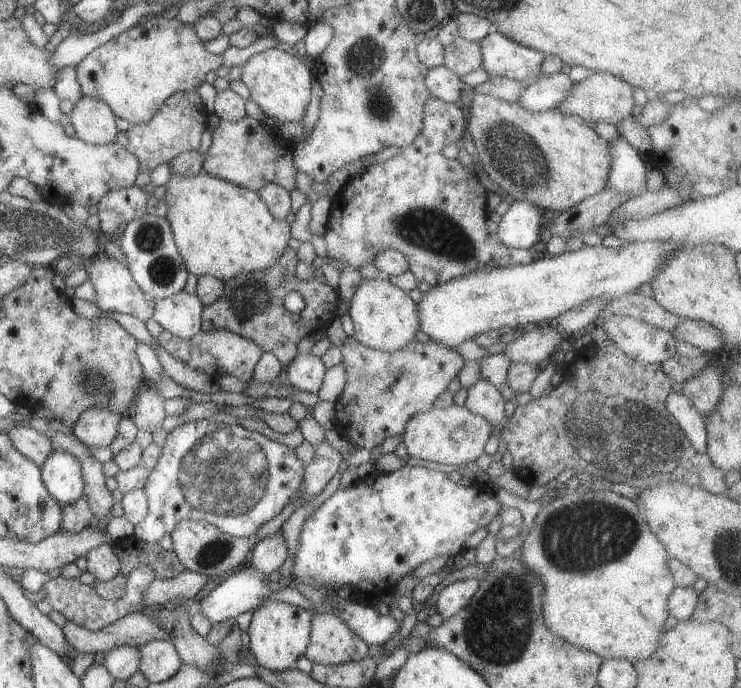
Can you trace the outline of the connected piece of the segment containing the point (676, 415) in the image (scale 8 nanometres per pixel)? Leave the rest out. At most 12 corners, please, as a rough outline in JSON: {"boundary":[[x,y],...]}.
{"boundary":[[681,392],[665,406],[693,448],[706,453],[704,420]]}

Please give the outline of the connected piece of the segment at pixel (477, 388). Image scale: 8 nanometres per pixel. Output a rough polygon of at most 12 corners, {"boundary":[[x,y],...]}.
{"boundary":[[479,378],[466,393],[465,408],[493,427],[506,420],[506,400]]}

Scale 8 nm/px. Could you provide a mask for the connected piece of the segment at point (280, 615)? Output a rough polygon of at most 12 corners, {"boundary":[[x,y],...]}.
{"boundary":[[265,601],[246,630],[255,662],[294,667],[309,640],[302,607]]}

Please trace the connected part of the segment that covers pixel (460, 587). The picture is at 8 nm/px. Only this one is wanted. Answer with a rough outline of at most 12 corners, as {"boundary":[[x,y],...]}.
{"boundary":[[475,578],[449,583],[435,600],[443,621],[469,602]]}

